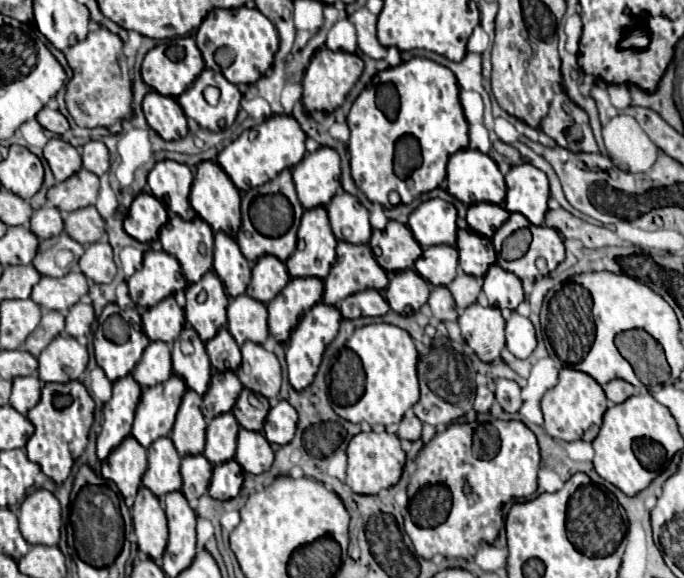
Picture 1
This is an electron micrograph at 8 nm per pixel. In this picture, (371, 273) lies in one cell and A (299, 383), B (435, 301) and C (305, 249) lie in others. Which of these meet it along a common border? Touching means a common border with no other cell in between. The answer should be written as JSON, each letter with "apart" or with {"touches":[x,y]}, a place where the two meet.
{"A":{"touches":[329,304]},"B":"apart","C":{"touches":[333,261]}}

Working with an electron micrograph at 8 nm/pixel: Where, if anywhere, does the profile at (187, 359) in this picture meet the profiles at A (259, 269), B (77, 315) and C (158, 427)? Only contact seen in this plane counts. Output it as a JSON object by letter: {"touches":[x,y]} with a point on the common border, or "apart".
{"A":"apart","B":"apart","C":{"touches":[181,378]}}

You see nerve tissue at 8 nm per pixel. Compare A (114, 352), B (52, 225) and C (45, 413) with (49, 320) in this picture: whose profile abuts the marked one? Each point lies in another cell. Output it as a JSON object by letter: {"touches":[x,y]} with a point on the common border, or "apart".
{"A":"apart","B":"apart","C":"apart"}

